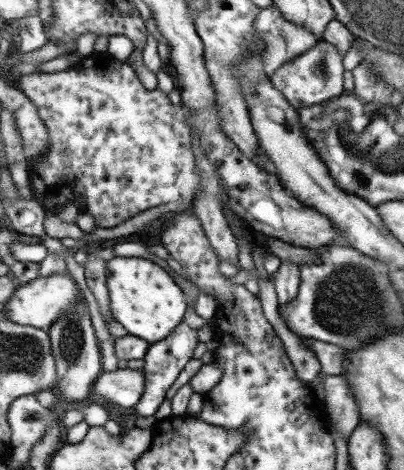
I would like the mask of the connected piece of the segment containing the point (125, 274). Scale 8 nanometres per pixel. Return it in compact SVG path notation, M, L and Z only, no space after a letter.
M115 256L105 261L105 286L112 318L129 335L149 343L158 342L169 335L187 309L183 293L173 279L157 264L139 257Z

